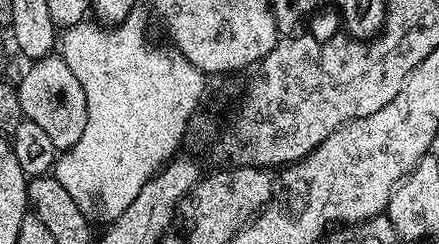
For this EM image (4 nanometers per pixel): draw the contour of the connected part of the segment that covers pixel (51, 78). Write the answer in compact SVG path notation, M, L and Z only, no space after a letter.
M52 53L44 59L34 60L31 67L17 83L23 118L37 121L45 133L53 140L56 152L70 151L77 141L81 141L81 133L85 133L85 121L89 121L87 108L87 91L81 89L81 81L77 81L73 69L64 61L62 54Z

